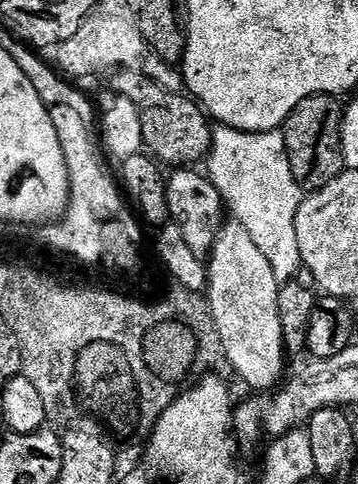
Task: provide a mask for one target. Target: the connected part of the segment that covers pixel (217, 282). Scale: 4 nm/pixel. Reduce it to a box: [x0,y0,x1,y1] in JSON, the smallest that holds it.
[206,218,286,387]

